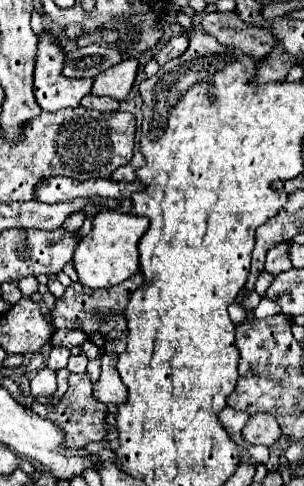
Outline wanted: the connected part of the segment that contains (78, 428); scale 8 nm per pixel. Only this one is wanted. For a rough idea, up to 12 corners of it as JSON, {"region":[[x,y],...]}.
{"region":[[71,374],[59,406],[31,410],[65,432],[69,448],[107,436],[107,406],[87,374]]}

